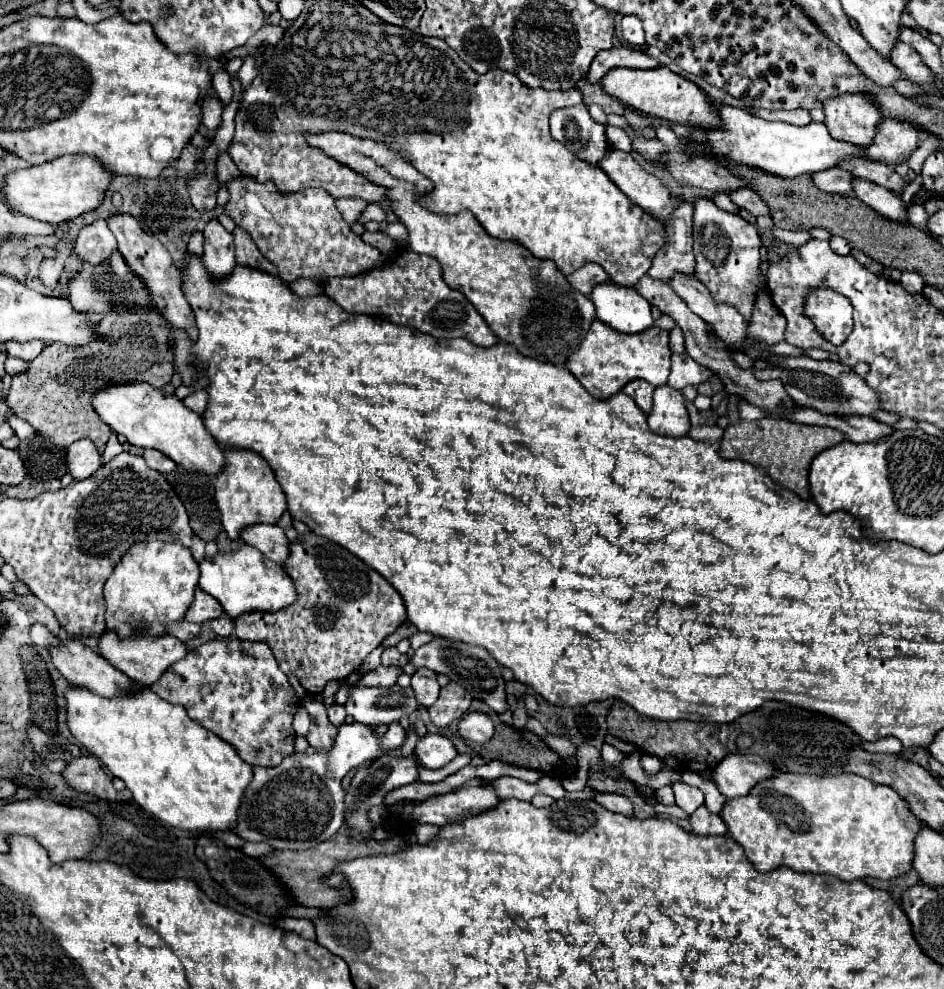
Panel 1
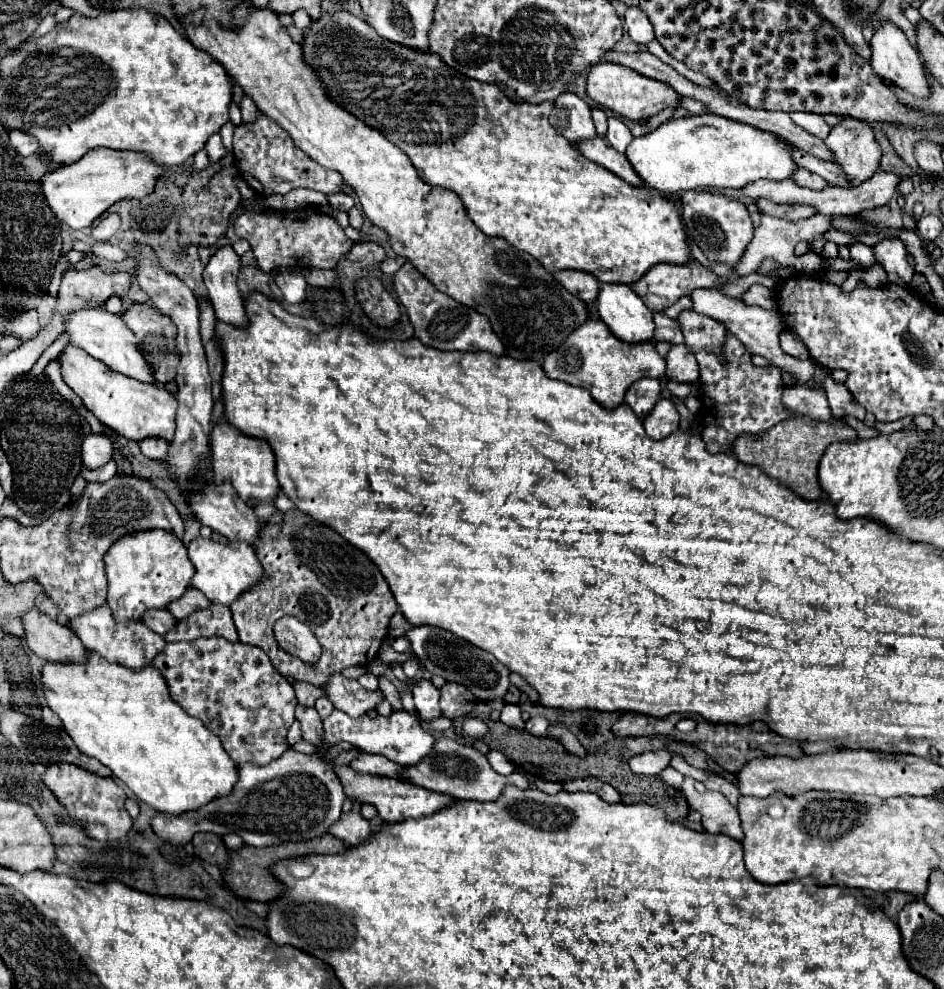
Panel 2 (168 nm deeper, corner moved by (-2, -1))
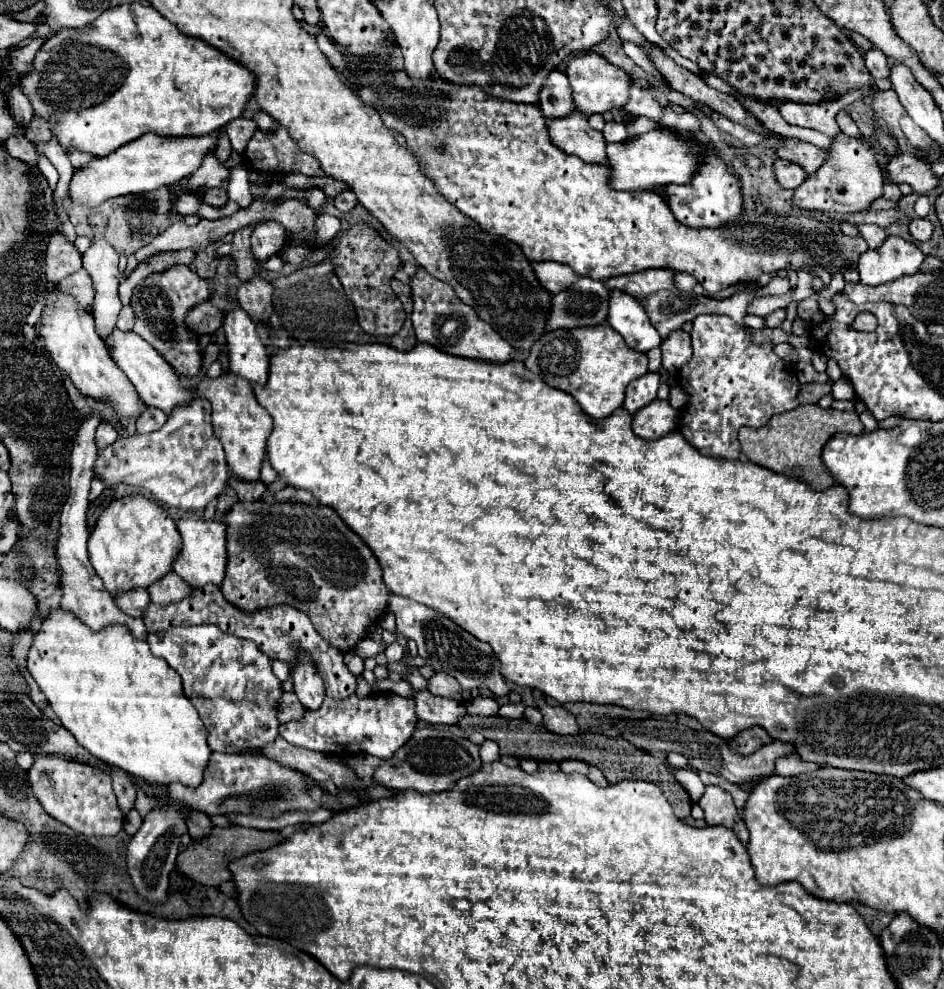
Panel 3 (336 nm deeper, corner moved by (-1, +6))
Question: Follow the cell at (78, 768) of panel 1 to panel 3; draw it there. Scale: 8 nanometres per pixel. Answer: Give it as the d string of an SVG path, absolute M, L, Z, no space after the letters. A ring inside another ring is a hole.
M37 756L29 770L33 794L43 804L45 812L83 836L115 836L123 828L123 812L111 788L109 774L63 756Z

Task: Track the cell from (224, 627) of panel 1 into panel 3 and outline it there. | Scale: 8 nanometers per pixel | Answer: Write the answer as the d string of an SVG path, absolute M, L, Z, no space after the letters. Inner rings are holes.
M207 584L205 588L195 588L193 596L189 600L181 600L181 604L169 604L169 608L161 608L157 604L151 604L149 610L145 610L143 622L149 632L163 632L173 626L195 626L195 624L215 624L223 632L239 636L239 638L249 638L253 640L263 654L267 654L273 660L281 660L287 664L297 664L299 656L305 654L311 658L311 664L315 672L323 678L325 682L325 692L333 700L345 700L345 692L355 692L357 688L357 676L351 680L345 680L349 670L343 662L343 654L337 652L327 640L323 640L317 630L313 628L309 616L305 612L293 608L293 606L269 606L261 612L255 612L253 616L245 616L243 612L237 612L233 604L229 604L223 596L221 590L215 584Z

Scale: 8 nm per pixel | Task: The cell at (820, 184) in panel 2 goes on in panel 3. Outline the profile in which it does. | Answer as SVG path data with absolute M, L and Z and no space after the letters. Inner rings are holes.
M775 160L775 176L777 176L779 184L789 190L795 190L807 178L805 170L789 160Z

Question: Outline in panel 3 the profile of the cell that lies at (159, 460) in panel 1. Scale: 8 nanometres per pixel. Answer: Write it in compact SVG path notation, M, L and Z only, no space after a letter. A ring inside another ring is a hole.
M149 408L137 418L137 434L149 434L161 428L167 420L167 414L159 408Z

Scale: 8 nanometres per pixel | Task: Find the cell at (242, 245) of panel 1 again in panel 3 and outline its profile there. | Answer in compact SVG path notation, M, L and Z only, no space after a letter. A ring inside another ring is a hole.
M253 276L251 280L243 282L237 288L237 302L245 312L249 312L253 322L269 320L273 312L271 298L273 298L273 286L261 276Z

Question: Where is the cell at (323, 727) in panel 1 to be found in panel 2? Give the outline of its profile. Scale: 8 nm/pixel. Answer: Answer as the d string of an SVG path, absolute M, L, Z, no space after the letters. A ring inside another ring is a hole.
M298 705L296 719L300 721L300 727L302 727L302 739L320 747L322 745L322 719L316 713L316 709Z

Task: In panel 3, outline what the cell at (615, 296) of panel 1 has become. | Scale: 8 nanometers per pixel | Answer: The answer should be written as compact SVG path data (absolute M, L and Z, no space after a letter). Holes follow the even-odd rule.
M611 290L607 322L623 336L629 348L649 352L661 344L661 336L653 328L643 304L625 292Z

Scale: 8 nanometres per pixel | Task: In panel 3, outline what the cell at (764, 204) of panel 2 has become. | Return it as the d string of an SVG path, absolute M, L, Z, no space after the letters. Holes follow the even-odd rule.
M839 132L827 150L823 166L815 174L807 176L799 188L795 188L793 204L803 210L847 214L867 210L869 204L879 196L883 196L883 172L869 142L863 136L853 138Z

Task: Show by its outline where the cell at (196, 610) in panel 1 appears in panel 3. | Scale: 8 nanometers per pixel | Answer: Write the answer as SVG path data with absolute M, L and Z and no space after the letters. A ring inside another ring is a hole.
M171 572L169 576L163 576L157 584L153 584L153 588L149 588L149 594L153 604L169 606L187 598L191 594L191 586L185 580L181 580L175 572Z

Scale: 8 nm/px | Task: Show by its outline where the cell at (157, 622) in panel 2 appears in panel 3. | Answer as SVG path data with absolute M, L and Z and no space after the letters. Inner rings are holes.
M125 592L125 596L121 596L121 600L117 600L117 606L127 614L127 616L133 616L133 618L141 618L145 608L151 604L151 598L149 598L149 592Z

